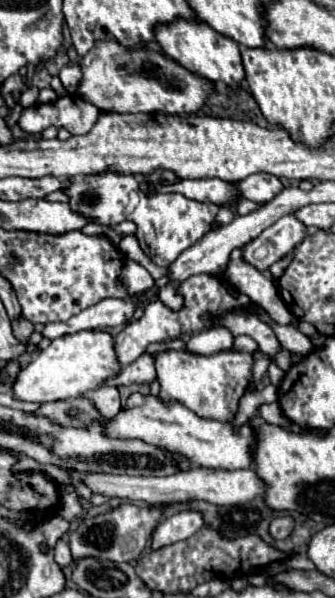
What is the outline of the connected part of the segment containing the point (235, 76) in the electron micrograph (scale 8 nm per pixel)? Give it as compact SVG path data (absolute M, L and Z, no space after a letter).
M174 23L174 27L162 27L162 31L158 31L156 41L160 43L162 51L170 59L180 63L188 71L200 77L206 77L214 85L226 83L232 91L238 91L242 79L246 77L244 67L242 67L242 57L238 51L238 43L234 43L232 39L226 39L224 35L218 35L206 23Z

